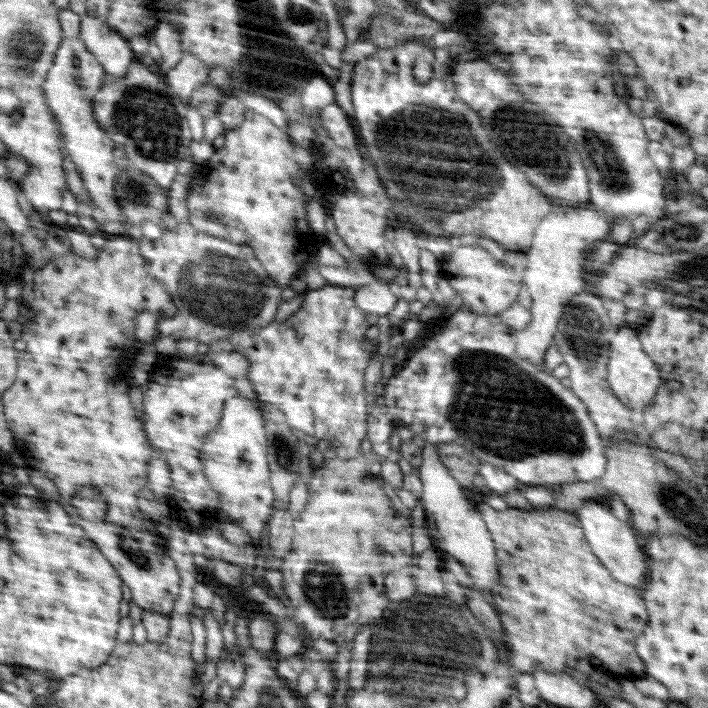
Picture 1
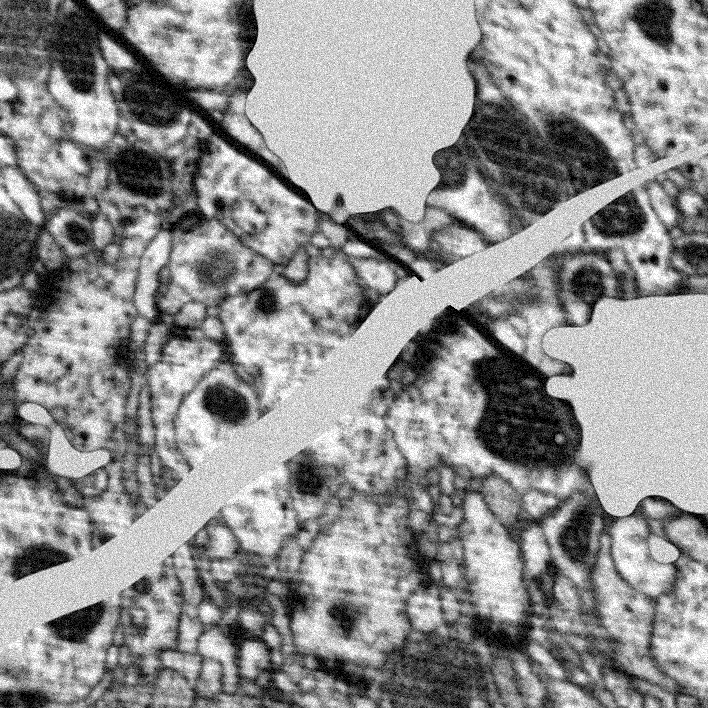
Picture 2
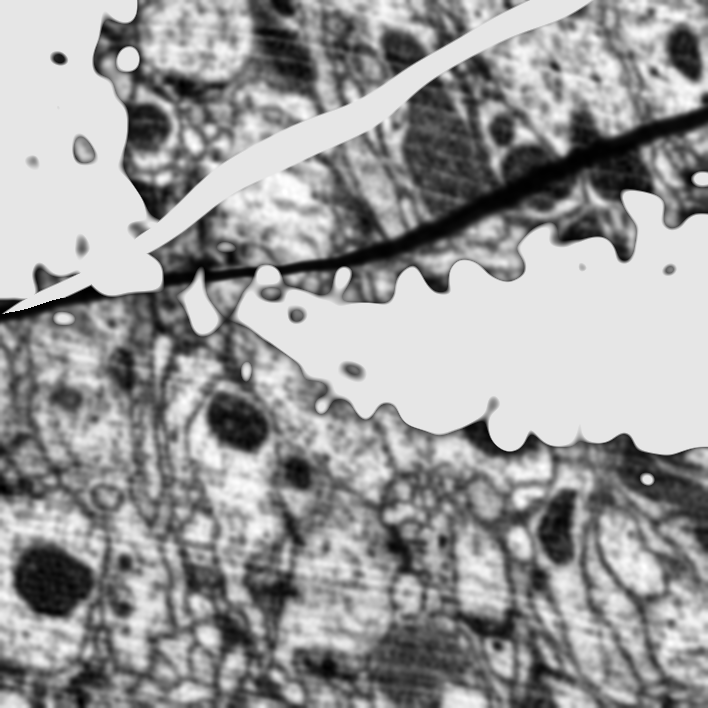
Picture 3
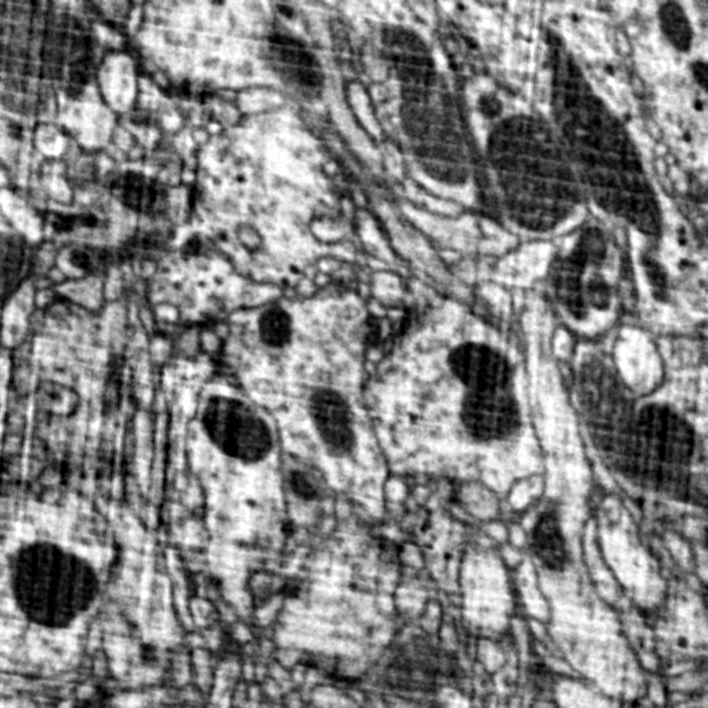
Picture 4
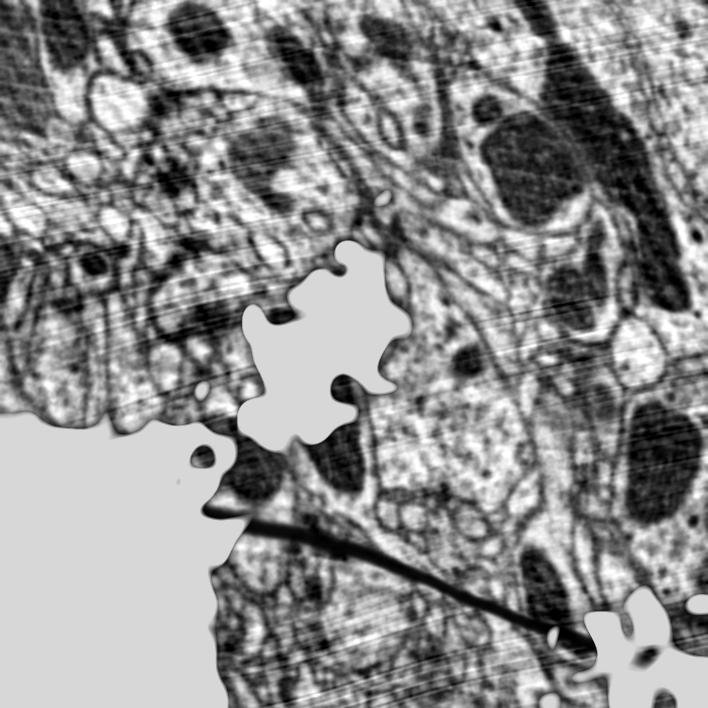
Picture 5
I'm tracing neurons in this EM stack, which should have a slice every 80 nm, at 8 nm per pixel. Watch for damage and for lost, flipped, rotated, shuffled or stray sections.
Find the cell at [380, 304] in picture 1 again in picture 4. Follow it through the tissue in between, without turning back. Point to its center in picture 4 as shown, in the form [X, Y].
[389, 289]

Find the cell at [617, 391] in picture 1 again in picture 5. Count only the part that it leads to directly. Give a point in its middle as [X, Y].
[639, 362]

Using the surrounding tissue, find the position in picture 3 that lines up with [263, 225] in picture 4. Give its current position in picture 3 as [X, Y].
[274, 249]

